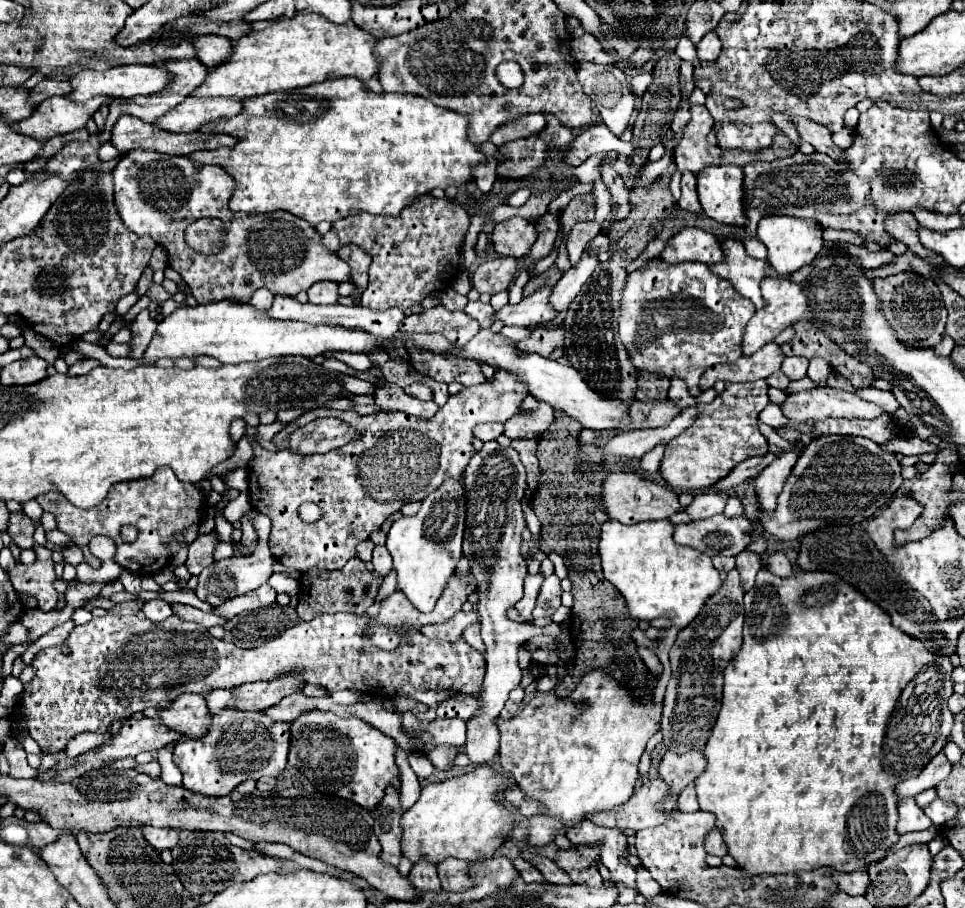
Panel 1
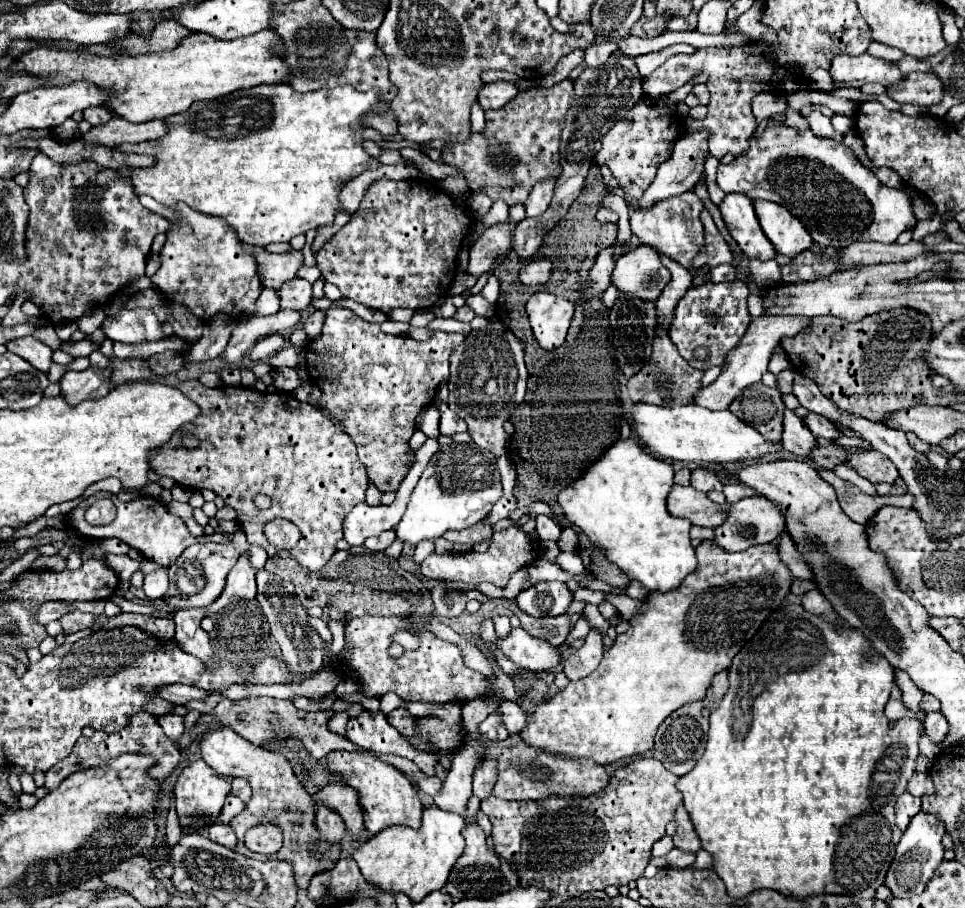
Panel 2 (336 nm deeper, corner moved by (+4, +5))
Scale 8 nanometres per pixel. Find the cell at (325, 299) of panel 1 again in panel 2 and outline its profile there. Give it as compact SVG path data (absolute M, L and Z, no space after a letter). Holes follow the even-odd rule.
M292 278L280 286L278 294L280 294L280 308L304 310L306 306L310 306L312 300L312 284L302 278Z

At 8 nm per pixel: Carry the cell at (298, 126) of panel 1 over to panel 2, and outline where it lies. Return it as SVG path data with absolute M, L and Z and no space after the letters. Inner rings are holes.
M262 84L262 86L248 88L248 90L236 90L236 92L228 94L228 96L218 98L218 100L202 100L202 102L196 102L196 104L192 104L192 108L188 108L188 112L180 112L180 114L172 114L172 116L168 116L168 118L166 118L168 132L166 132L162 138L154 140L154 142L140 142L140 144L122 144L122 146L118 146L118 148L116 148L118 152L136 152L136 154L148 154L148 156L154 156L154 158L156 158L156 164L154 164L154 166L148 166L148 168L116 168L116 172L118 172L118 176L128 176L128 178L132 180L134 194L138 194L138 196L140 196L140 194L152 196L152 198L156 198L158 202L162 202L164 206L172 206L172 208L176 208L178 202L184 202L184 204L188 204L192 210L196 210L196 212L200 212L200 214L206 214L206 216L220 216L220 218L224 218L224 220L228 222L228 226L236 232L238 240L242 240L242 242L246 242L246 244L252 244L252 246L268 246L268 244L272 244L272 242L290 242L290 238L294 238L294 236L298 236L298 234L306 234L310 228L330 226L330 224L334 222L334 214L336 214L338 210L342 210L342 206L340 206L340 202L338 202L338 196L340 196L340 184L338 184L338 180L344 178L344 182L348 182L348 180L352 178L352 168L354 168L354 166L360 166L360 164L368 166L368 164L372 162L372 158L370 158L370 156L364 152L364 148L362 148L362 144L364 144L364 140L362 140L364 126L360 124L360 116L366 114L370 108L378 108L378 110L382 110L380 100L378 100L378 88L374 88L374 90L370 90L370 92L358 92L358 90L352 88L352 86L336 86L336 88L332 88L332 90L316 90L316 92L298 94L298 92L292 90L288 84L268 84L268 86Z

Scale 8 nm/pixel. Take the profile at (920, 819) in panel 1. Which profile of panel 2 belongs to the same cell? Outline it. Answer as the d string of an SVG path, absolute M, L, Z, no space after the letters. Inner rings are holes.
M900 794L896 800L896 826L902 830L908 828L908 822L920 812L920 798L906 794Z

